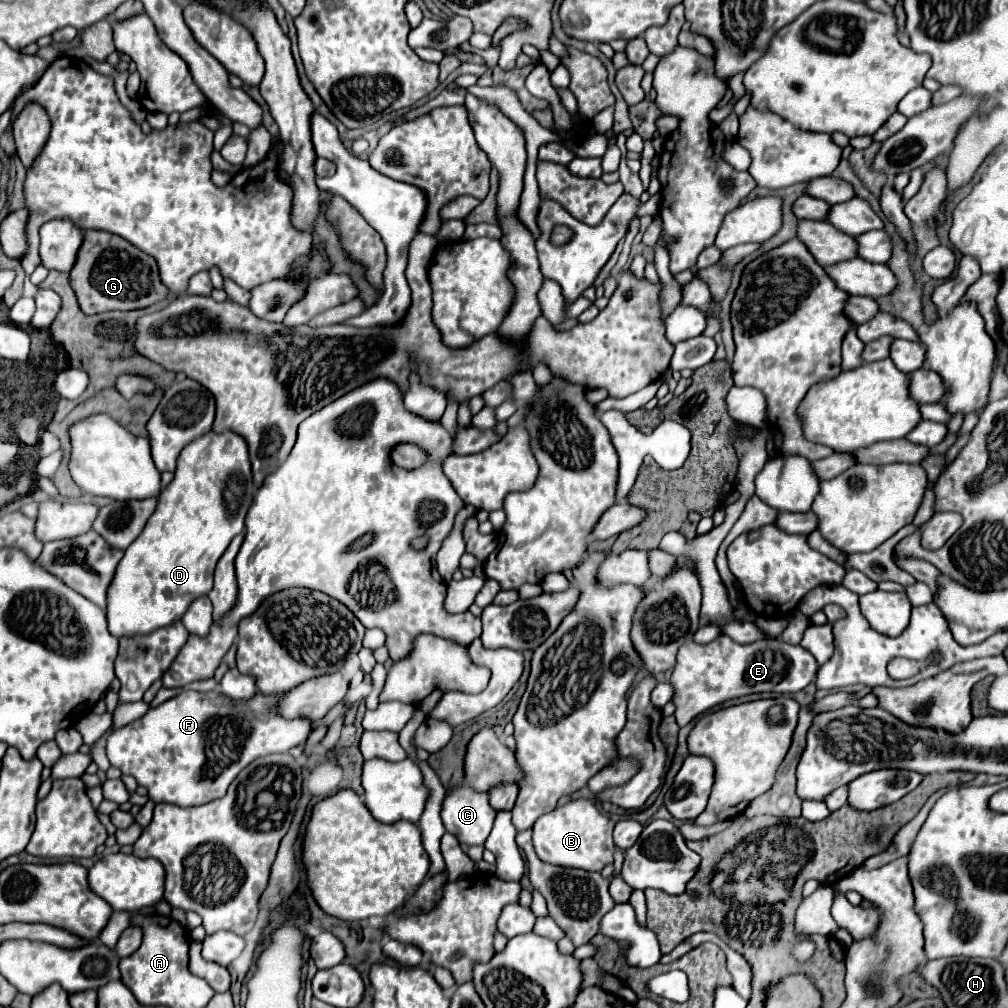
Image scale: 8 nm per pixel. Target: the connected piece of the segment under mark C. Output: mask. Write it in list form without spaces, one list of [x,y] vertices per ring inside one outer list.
[[[455,788],[445,796],[441,818],[447,828],[465,846],[483,846],[497,812],[491,808],[487,794],[471,788]]]

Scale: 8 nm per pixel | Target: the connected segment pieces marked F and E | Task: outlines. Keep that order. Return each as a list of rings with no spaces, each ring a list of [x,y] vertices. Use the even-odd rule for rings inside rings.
[[[181,692],[179,696],[163,702],[161,706],[149,708],[149,712],[143,718],[123,728],[117,728],[107,740],[107,756],[109,762],[117,766],[123,774],[133,776],[141,786],[145,786],[153,802],[169,802],[177,806],[201,806],[225,796],[231,780],[235,780],[235,776],[247,764],[251,764],[251,760],[259,756],[287,752],[293,746],[299,746],[307,740],[311,732],[311,722],[305,718],[295,718],[295,720],[281,718],[273,712],[273,704],[275,704],[275,696],[263,696],[263,694],[255,696],[255,700],[231,702],[219,692],[205,692],[205,694]],[[213,718],[215,718],[215,740],[211,738]],[[215,744],[219,744],[219,768],[203,768],[207,764],[207,750],[209,746]]]
[[[719,636],[711,644],[687,642],[679,648],[677,664],[671,674],[671,686],[675,690],[675,718],[683,728],[691,718],[707,712],[713,706],[731,698],[741,698],[757,692],[793,694],[803,690],[817,674],[815,658],[801,646],[783,644],[781,640],[759,640],[753,644],[735,644],[729,636]]]

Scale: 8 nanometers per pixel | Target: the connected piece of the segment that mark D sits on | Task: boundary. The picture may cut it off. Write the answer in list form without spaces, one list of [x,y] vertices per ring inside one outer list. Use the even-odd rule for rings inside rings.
[[[209,432],[197,440],[193,440],[191,444],[187,444],[183,448],[183,452],[179,454],[179,460],[177,460],[177,470],[175,470],[175,478],[173,482],[159,494],[159,504],[157,504],[157,510],[155,514],[151,516],[151,520],[145,524],[143,532],[137,536],[137,540],[125,550],[125,556],[123,560],[119,562],[117,570],[115,570],[115,576],[111,580],[111,586],[109,586],[109,592],[107,592],[107,622],[109,622],[109,632],[115,636],[115,638],[131,638],[131,636],[143,636],[143,634],[149,634],[149,632],[155,632],[157,628],[165,628],[165,626],[171,626],[175,624],[177,620],[183,618],[183,612],[187,612],[189,604],[193,600],[197,600],[199,596],[205,596],[209,594],[209,590],[213,588],[213,570],[215,570],[215,564],[217,560],[223,556],[223,552],[227,550],[229,542],[233,540],[233,536],[237,536],[239,532],[245,530],[245,516],[247,516],[247,510],[251,506],[251,500],[253,500],[253,494],[255,494],[255,486],[253,486],[253,480],[251,480],[251,462],[249,462],[249,454],[247,454],[247,444],[241,436],[233,434],[233,432],[223,432],[223,434],[215,434],[215,432]]]

